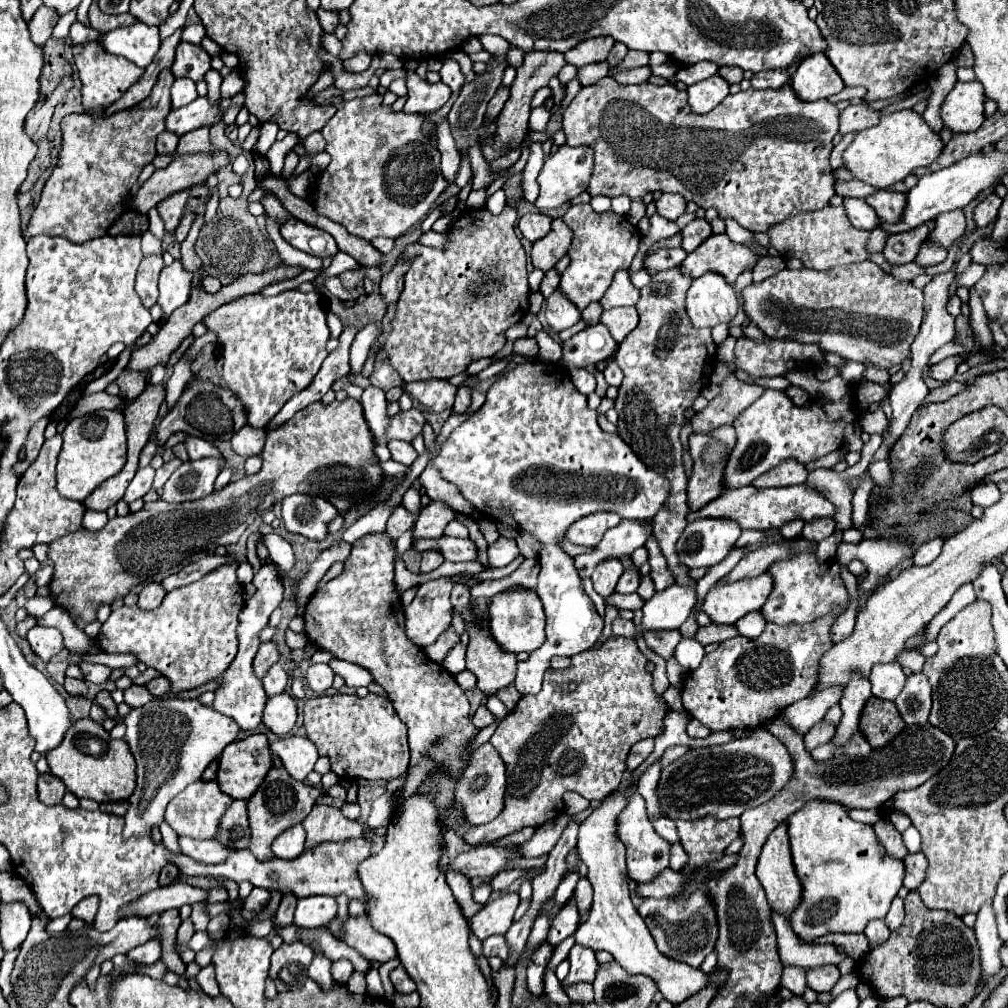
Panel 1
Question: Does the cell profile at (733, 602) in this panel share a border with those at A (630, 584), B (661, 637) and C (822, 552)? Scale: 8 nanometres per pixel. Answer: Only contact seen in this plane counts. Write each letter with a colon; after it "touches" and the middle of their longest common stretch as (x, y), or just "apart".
A: apart
B: apart
C: apart

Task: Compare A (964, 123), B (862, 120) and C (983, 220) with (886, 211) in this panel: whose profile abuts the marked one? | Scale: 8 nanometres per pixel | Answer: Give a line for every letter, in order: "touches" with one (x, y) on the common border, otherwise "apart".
A: apart
B: apart
C: apart

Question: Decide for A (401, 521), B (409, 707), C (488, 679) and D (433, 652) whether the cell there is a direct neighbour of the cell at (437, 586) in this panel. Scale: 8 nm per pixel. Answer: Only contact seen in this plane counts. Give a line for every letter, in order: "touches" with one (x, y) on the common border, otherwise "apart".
A: apart
B: touches (407, 634)
C: touches (450, 597)
D: touches (437, 638)

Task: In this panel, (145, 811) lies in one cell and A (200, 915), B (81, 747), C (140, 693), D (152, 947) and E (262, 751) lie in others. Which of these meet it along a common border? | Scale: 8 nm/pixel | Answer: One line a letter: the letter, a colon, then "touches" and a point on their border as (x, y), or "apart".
A: apart
B: touches (135, 767)
C: touches (144, 703)
D: apart
E: touches (225, 747)

